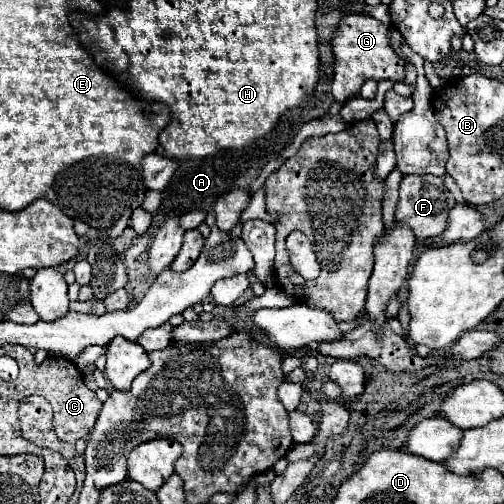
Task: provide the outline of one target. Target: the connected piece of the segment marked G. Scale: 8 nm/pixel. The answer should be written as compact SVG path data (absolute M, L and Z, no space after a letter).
M350 14L342 18L338 24L338 34L332 38L332 54L334 54L334 80L332 80L332 94L338 102L350 100L362 84L370 78L374 80L404 80L404 62L394 54L388 40L388 26L380 20L364 14Z

